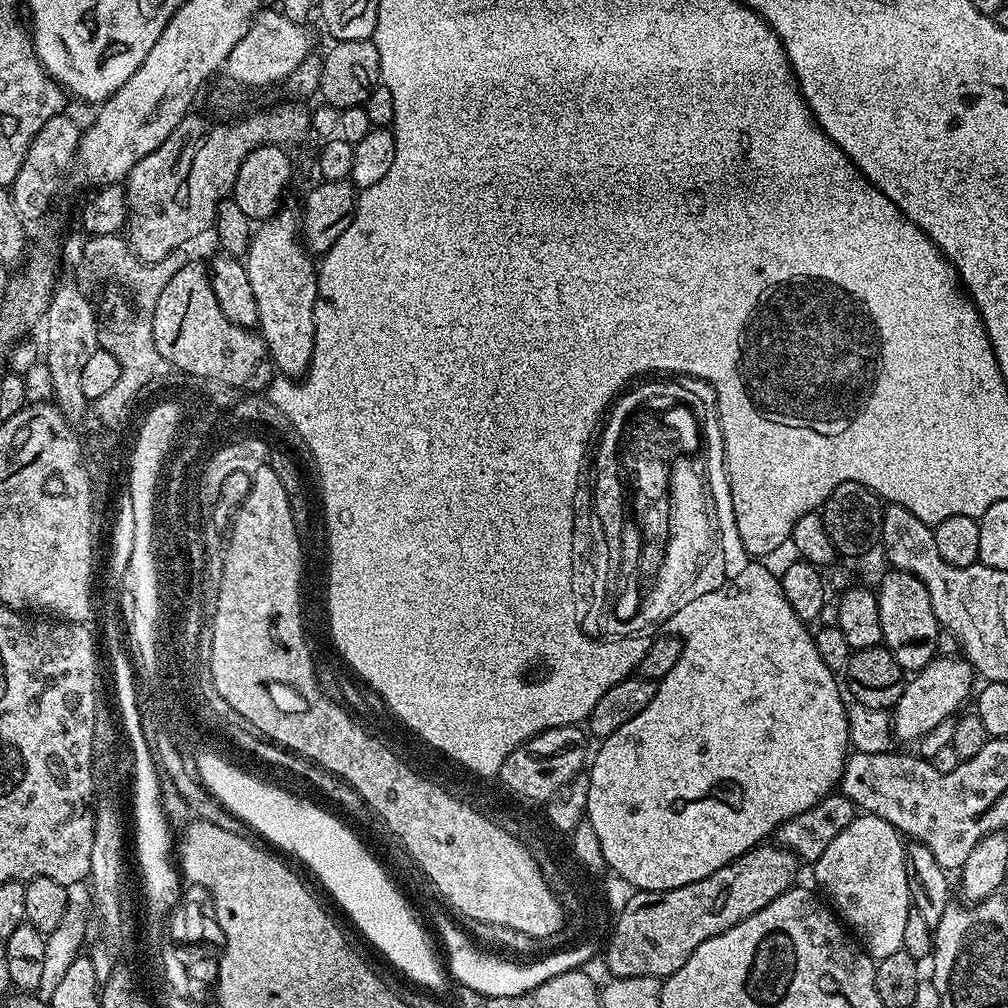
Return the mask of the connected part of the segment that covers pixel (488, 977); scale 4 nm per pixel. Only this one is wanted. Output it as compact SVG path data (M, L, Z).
M447 931L446 939L452 947L452 955L446 962L447 971L457 980L460 988L469 988L476 991L478 995L486 997L503 998L502 996L524 996L527 997L538 986L542 986L542 982L550 982L550 978L554 978L558 974L566 974L574 972L585 967L584 963L588 959L592 960L594 953L589 947L580 948L576 952L567 952L563 956L553 956L552 959L544 960L541 964L531 964L531 966L518 966L512 958L503 960L500 956L495 956L496 952L489 950L487 954L481 955L475 952L474 948L469 948L464 943L462 934L456 934Z

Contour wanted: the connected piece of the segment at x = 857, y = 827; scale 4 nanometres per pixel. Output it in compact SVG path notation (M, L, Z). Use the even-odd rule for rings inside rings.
M857 815L850 826L826 846L822 858L815 860L814 868L817 882L824 887L823 895L873 960L890 958L890 954L903 949L902 933L914 905L908 885L906 844L894 825L878 816Z

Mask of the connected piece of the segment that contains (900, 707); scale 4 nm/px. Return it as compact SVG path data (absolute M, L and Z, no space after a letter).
M937 655L933 658L904 685L902 698L898 698L895 709L891 713L895 739L916 742L943 719L955 717L961 711L959 708L963 706L964 699L968 695L969 697L973 695L972 676L974 677L972 665L959 655Z

